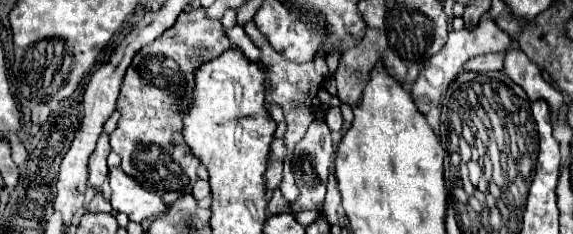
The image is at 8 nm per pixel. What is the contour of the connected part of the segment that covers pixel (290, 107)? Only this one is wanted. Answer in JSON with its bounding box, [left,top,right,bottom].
[244,21,330,201]

